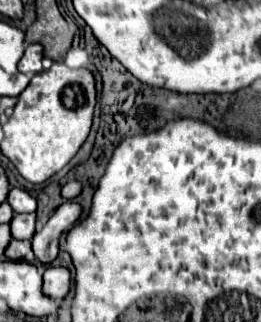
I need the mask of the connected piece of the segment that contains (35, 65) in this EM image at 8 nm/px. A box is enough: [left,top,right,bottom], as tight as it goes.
[18,44,42,74]

